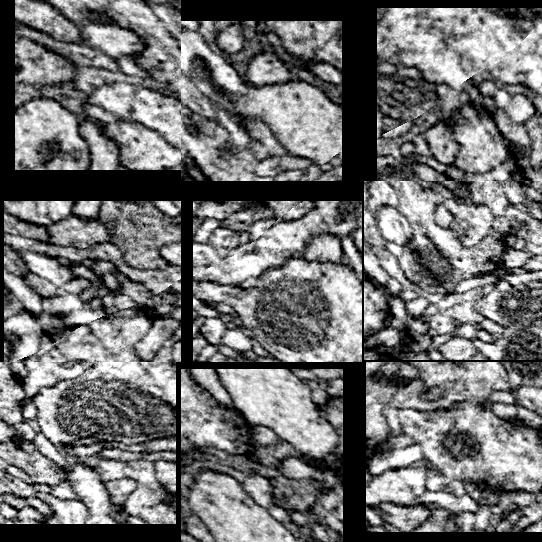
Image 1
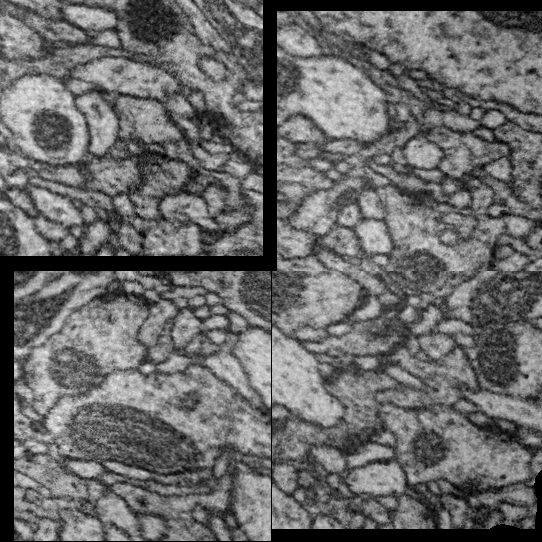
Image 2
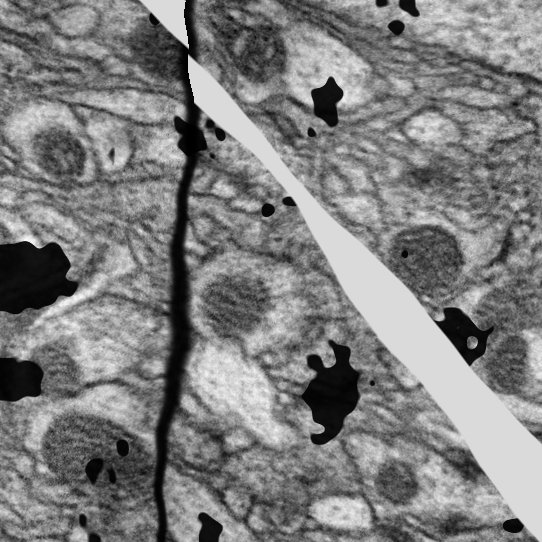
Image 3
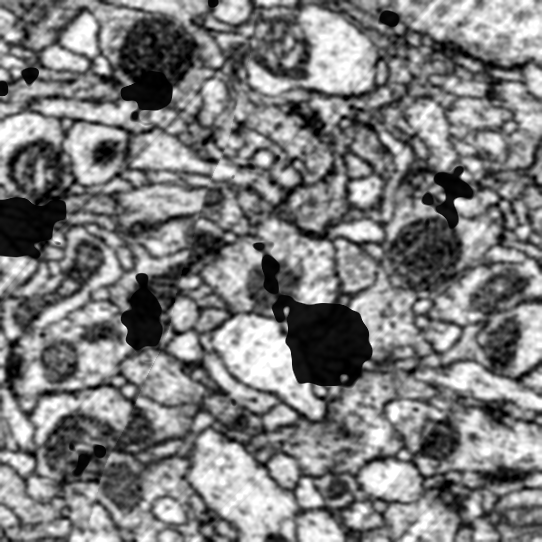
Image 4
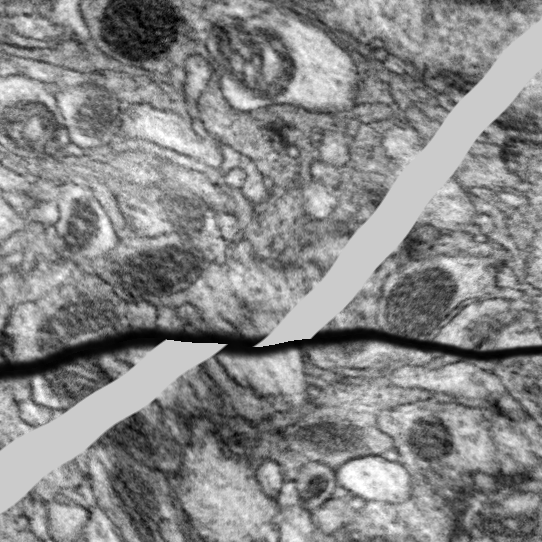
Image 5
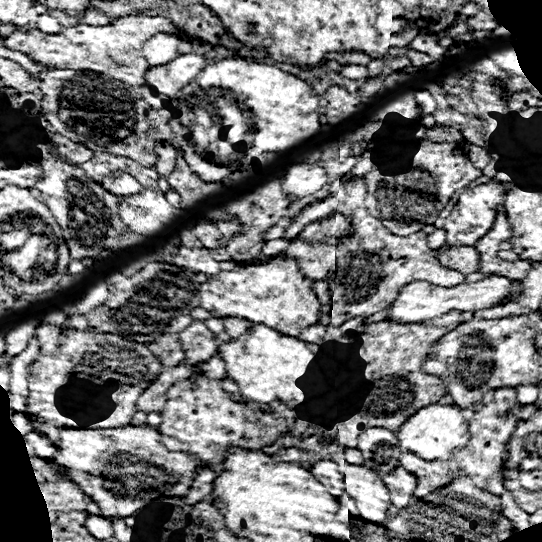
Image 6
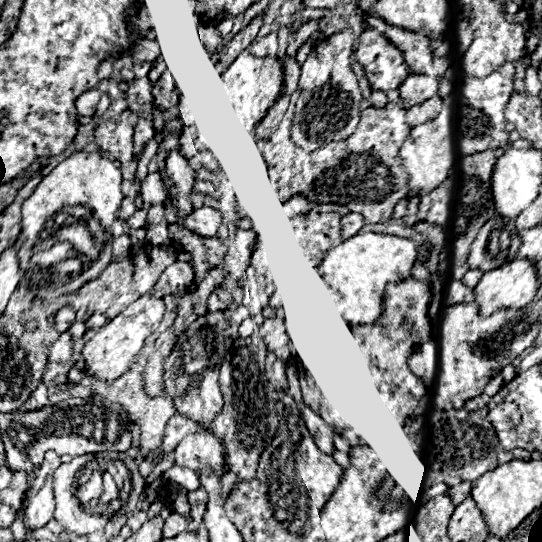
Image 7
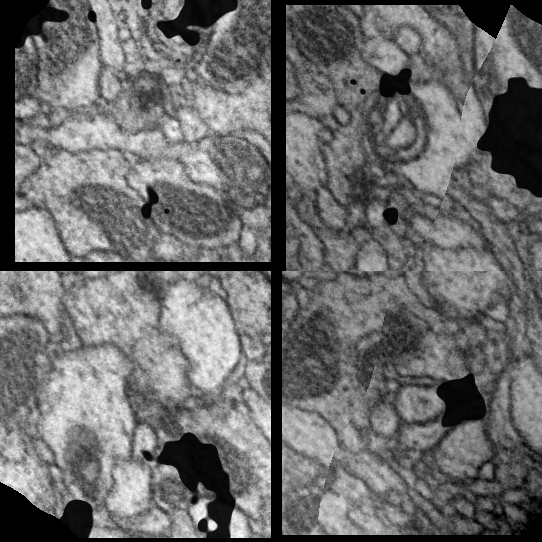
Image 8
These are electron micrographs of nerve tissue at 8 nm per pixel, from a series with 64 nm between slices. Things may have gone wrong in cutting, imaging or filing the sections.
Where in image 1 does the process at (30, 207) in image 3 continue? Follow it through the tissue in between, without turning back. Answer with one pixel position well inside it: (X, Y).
(59, 275)

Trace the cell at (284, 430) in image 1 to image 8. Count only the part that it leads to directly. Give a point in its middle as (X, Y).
(198, 319)

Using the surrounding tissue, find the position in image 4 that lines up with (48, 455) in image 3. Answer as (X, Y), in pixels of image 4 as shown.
(50, 457)

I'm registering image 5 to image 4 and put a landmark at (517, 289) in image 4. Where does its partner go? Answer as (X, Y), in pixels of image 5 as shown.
(508, 319)

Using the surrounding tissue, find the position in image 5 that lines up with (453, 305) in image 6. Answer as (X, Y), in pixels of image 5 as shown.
(419, 382)

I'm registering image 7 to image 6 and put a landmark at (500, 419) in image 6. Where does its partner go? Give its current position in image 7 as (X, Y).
(535, 118)

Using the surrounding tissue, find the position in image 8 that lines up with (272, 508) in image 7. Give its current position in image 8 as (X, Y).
(97, 187)

